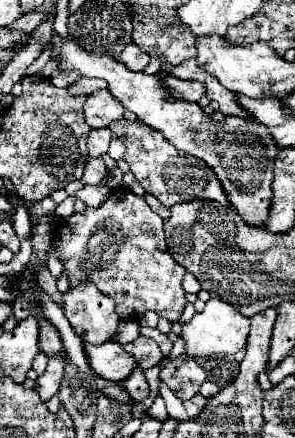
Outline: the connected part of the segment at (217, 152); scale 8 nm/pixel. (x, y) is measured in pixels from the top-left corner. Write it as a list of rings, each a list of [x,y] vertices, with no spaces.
[[[62,40],[60,46],[54,46],[50,42],[50,46],[52,56],[60,58],[58,68],[62,72],[78,70],[82,76],[104,78],[108,82],[108,90],[124,104],[126,110],[134,112],[140,122],[160,130],[164,138],[168,138],[178,150],[202,158],[218,174],[218,180],[222,182],[232,206],[248,224],[262,226],[262,222],[266,222],[272,198],[272,168],[274,158],[278,156],[278,148],[272,142],[266,126],[256,120],[246,122],[244,118],[234,116],[226,116],[222,122],[218,122],[208,116],[198,104],[170,96],[158,76],[132,72],[114,58],[96,56],[82,50],[74,40]]]

